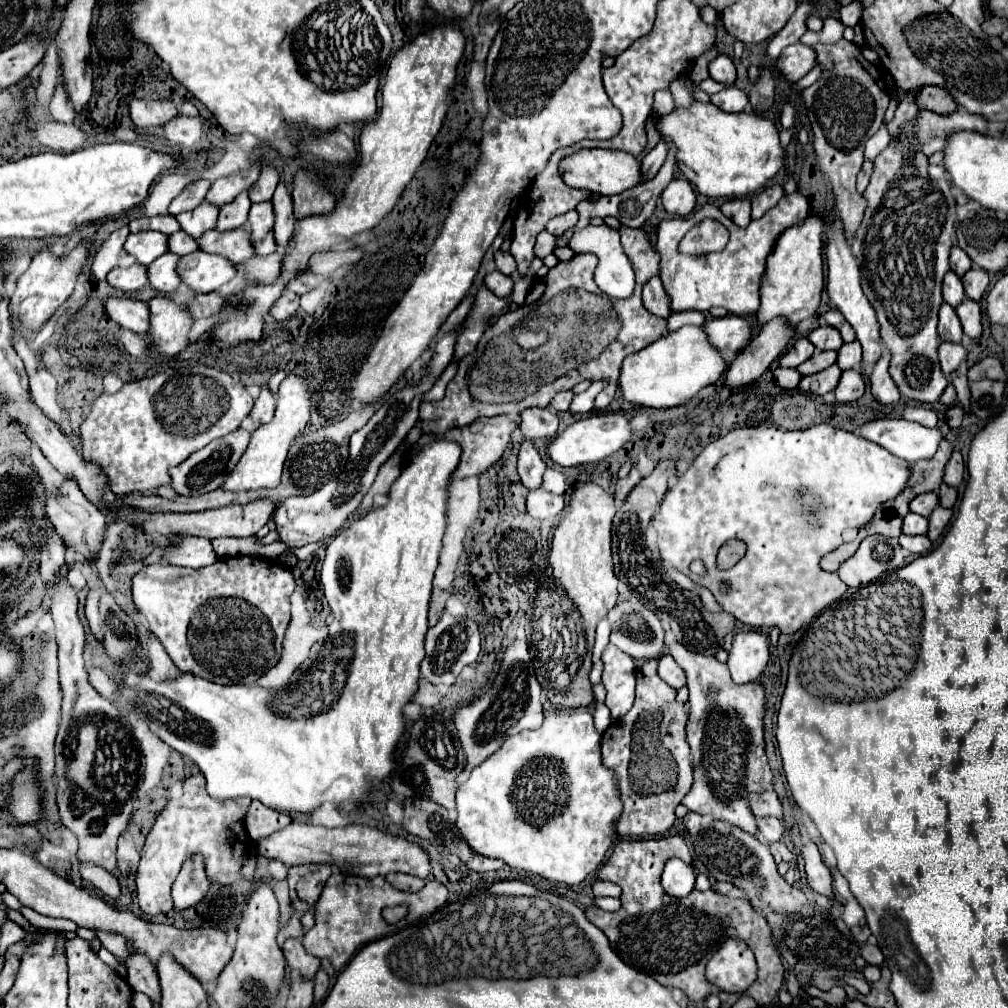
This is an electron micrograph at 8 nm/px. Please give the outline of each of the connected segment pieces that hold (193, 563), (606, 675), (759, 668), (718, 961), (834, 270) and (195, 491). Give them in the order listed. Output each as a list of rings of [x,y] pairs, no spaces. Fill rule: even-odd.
[[[170,535],[170,537],[176,543],[174,547],[164,551],[164,559],[170,565],[200,569],[200,567],[216,563],[216,553],[210,545],[210,539],[196,537],[196,535],[194,537],[192,535]]]
[[[608,645],[602,653],[602,683],[606,687],[606,707],[614,719],[624,717],[634,703],[636,685],[636,661],[614,645]]]
[[[740,631],[734,635],[728,653],[728,669],[734,683],[756,681],[768,663],[768,637],[758,631]]]
[[[726,939],[706,965],[708,983],[726,993],[744,993],[756,981],[756,961],[740,939]]]
[[[830,209],[830,223],[828,223],[828,231],[826,231],[826,261],[828,261],[828,285],[826,285],[828,297],[836,305],[836,309],[844,315],[844,319],[854,327],[856,339],[860,341],[862,351],[864,351],[862,361],[864,363],[876,363],[876,359],[882,353],[880,351],[880,333],[878,333],[876,313],[862,293],[860,269],[856,265],[856,259],[852,257],[850,243],[848,243],[848,237],[844,233],[844,227],[842,227],[840,219],[834,215],[832,209]]]
[[[236,429],[232,431],[232,435],[224,435],[212,443],[208,443],[204,449],[192,453],[192,459],[186,459],[184,463],[180,463],[178,467],[170,469],[170,477],[172,477],[172,489],[178,495],[204,495],[210,491],[216,491],[224,485],[224,479],[228,479],[230,471],[236,467],[236,463],[240,461],[240,457],[244,455],[246,447],[250,441],[250,433],[246,429]]]

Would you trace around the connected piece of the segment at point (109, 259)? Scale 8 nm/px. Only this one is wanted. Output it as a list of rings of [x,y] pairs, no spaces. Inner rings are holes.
[[[120,227],[116,229],[100,247],[100,251],[94,255],[94,261],[92,261],[92,273],[94,277],[98,279],[106,279],[106,275],[116,267],[118,263],[118,257],[124,249],[124,239],[128,237],[128,227]]]

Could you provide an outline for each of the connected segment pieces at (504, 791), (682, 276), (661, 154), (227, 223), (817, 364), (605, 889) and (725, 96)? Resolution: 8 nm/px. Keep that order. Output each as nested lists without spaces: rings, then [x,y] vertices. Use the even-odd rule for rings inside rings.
[[[572,711],[572,713],[548,715],[540,729],[520,731],[518,735],[508,737],[504,741],[504,745],[496,753],[492,753],[484,763],[480,763],[478,767],[472,769],[468,781],[456,793],[456,811],[458,811],[458,819],[456,819],[458,831],[466,839],[468,847],[472,847],[472,851],[476,851],[478,855],[486,855],[490,859],[502,859],[514,869],[522,869],[522,871],[528,871],[528,873],[534,873],[534,875],[540,875],[544,879],[558,881],[558,883],[564,883],[564,885],[582,883],[604,861],[604,855],[606,855],[608,847],[616,839],[616,821],[618,821],[618,817],[622,813],[622,805],[620,805],[620,799],[618,799],[614,773],[610,769],[606,769],[602,765],[602,759],[600,759],[600,735],[594,729],[592,713],[590,711]]]
[[[798,191],[792,195],[784,195],[776,207],[764,213],[764,217],[750,221],[746,229],[736,227],[722,211],[718,205],[706,203],[702,205],[694,215],[690,217],[672,217],[664,219],[658,225],[658,241],[656,241],[656,251],[662,257],[660,263],[660,279],[662,285],[670,297],[670,311],[702,311],[706,313],[712,307],[724,307],[732,315],[754,315],[758,305],[760,305],[760,295],[758,295],[758,283],[760,277],[764,275],[766,267],[766,257],[774,249],[774,243],[780,233],[784,233],[792,225],[800,225],[808,217],[808,199],[800,195]],[[712,217],[720,221],[728,231],[730,231],[730,241],[722,251],[702,255],[700,259],[692,255],[680,253],[678,245],[684,237],[686,231],[692,229],[694,221],[700,223],[702,219]]]
[[[660,141],[660,143],[644,157],[642,167],[640,167],[640,173],[644,175],[644,183],[646,183],[648,179],[654,179],[654,177],[656,177],[658,169],[662,167],[662,163],[664,163],[664,159],[666,159],[666,153],[668,153],[668,149],[666,149],[666,145]]]
[[[244,191],[244,195],[238,195],[232,203],[228,203],[220,209],[216,229],[218,231],[228,231],[228,229],[244,227],[244,223],[248,221],[250,207],[252,207],[252,201],[248,199],[248,191]]]
[[[816,351],[816,353],[812,355],[812,359],[804,361],[804,363],[798,367],[798,371],[800,371],[802,375],[818,373],[818,371],[830,367],[832,363],[836,363],[836,355],[838,355],[836,351]]]
[[[600,879],[592,885],[592,891],[594,891],[594,897],[620,897],[622,893],[622,889],[616,883],[600,881]]]
[[[728,87],[716,95],[710,95],[710,101],[720,107],[722,111],[728,111],[728,113],[738,113],[738,111],[744,111],[746,105],[748,105],[748,95],[738,89],[738,87]]]

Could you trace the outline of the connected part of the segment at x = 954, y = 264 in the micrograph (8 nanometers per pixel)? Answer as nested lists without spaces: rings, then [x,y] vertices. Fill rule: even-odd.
[[[954,245],[952,251],[950,251],[950,267],[952,267],[952,271],[954,271],[958,277],[962,277],[962,275],[972,267],[970,257],[968,257],[958,245]]]

